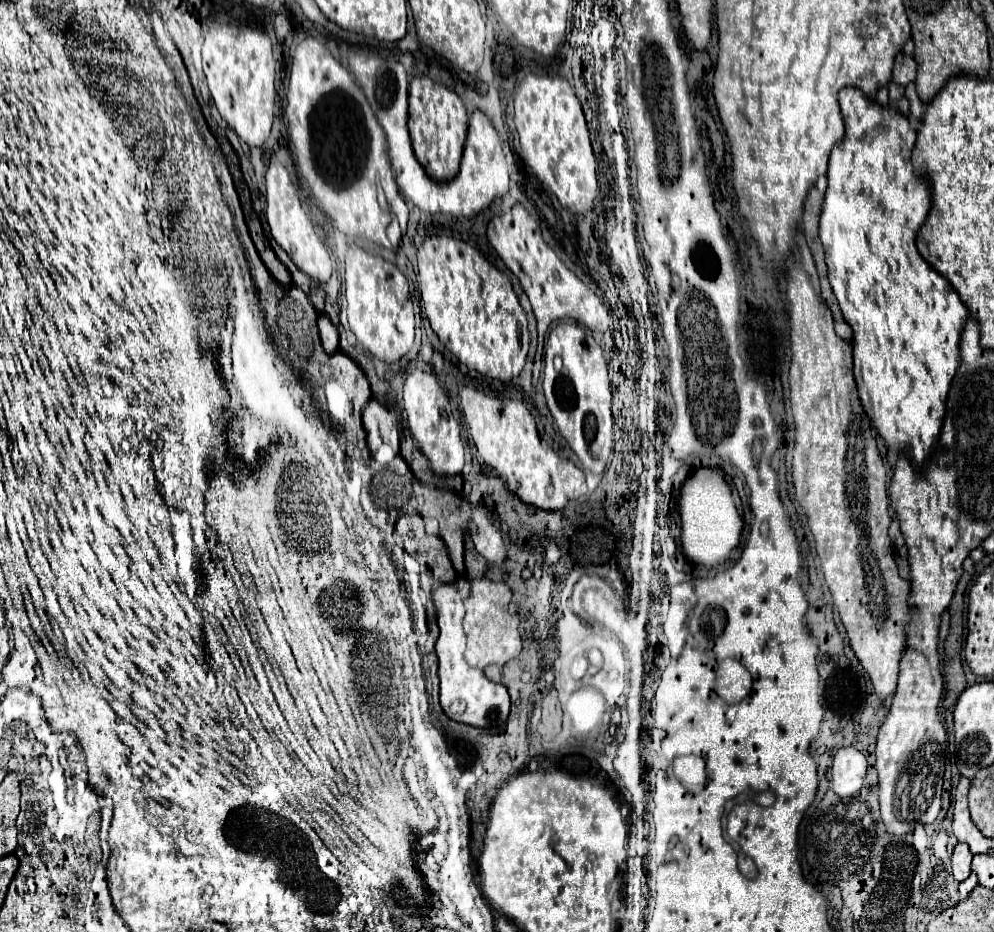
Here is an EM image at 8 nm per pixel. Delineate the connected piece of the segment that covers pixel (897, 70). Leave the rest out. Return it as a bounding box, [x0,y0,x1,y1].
[893,51,917,85]

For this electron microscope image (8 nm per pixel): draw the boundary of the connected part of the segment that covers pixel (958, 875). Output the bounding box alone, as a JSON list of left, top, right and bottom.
[953,843,973,883]

